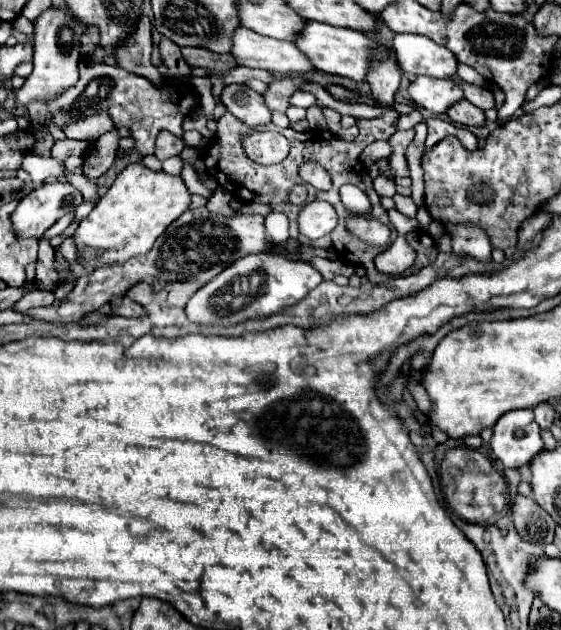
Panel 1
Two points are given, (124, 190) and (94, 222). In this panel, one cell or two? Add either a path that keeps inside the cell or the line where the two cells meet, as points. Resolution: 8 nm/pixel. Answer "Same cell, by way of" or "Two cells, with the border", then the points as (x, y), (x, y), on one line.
Same cell, by way of (117, 210)

